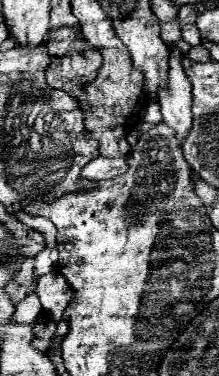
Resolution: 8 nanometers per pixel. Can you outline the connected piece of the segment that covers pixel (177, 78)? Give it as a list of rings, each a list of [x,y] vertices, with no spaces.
[[[176,44],[170,46],[170,66],[168,80],[158,90],[158,104],[162,108],[164,124],[176,130],[178,142],[184,142],[188,130],[192,128],[192,86],[182,68],[182,52]]]

